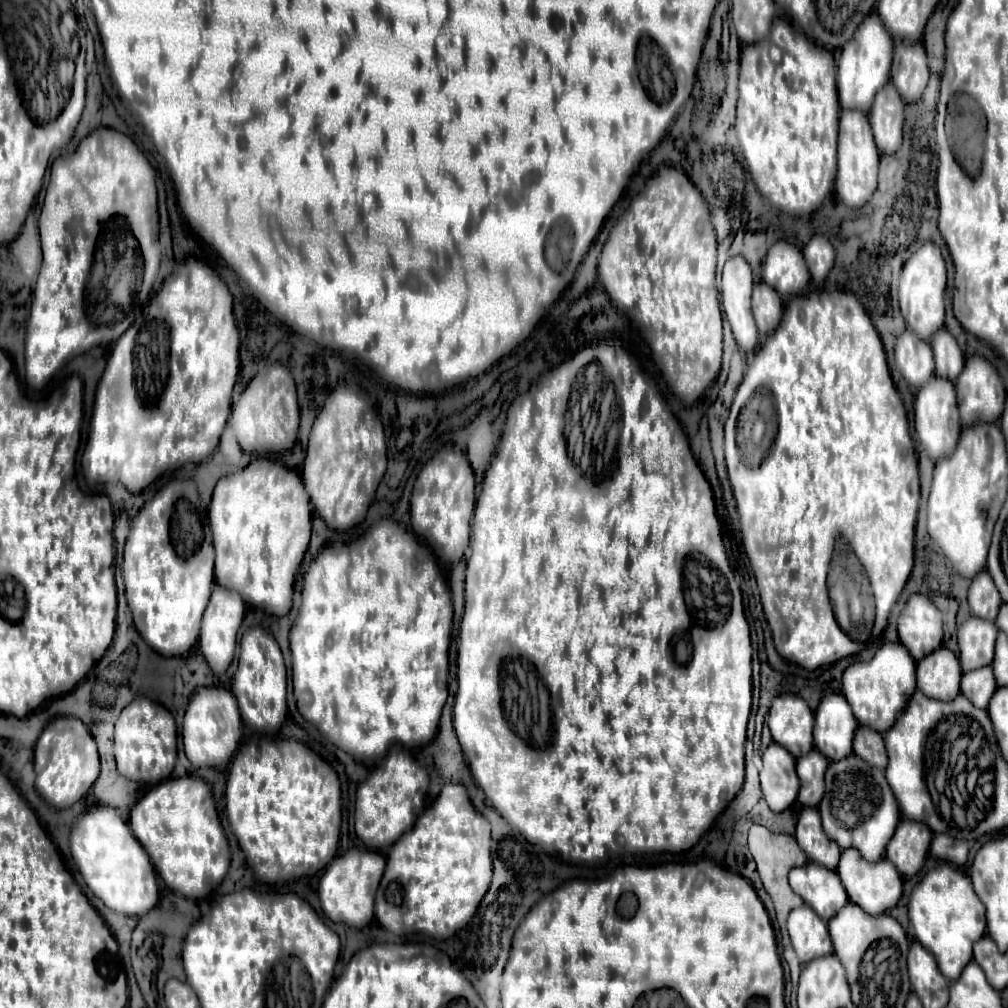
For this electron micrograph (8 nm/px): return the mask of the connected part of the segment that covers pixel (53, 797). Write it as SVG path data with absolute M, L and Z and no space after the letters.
M73 716L51 720L35 744L35 788L55 808L69 808L87 794L99 774L99 754L89 728Z

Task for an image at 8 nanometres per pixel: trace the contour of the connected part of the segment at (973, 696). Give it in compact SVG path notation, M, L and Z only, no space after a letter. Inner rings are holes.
M981 666L977 670L965 672L961 678L961 692L981 708L987 708L989 698L997 690L997 680L991 666Z

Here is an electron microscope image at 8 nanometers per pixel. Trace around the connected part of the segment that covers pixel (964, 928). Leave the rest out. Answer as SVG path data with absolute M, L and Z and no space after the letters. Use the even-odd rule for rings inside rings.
M941 864L929 870L913 888L909 900L909 920L915 938L937 958L941 974L949 980L957 980L961 976L961 970L973 958L973 942L985 934L985 906L977 898L969 876L951 864Z

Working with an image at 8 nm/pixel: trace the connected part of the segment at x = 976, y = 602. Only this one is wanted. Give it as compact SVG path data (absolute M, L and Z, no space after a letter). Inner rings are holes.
M985 570L971 580L967 600L969 600L969 608L971 608L973 616L989 618L989 620L997 618L997 610L1003 602L993 584L993 578Z

